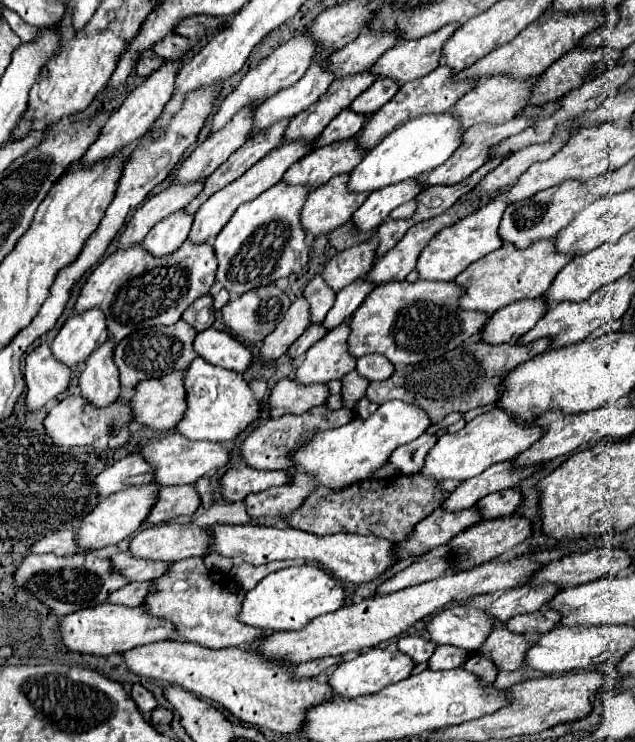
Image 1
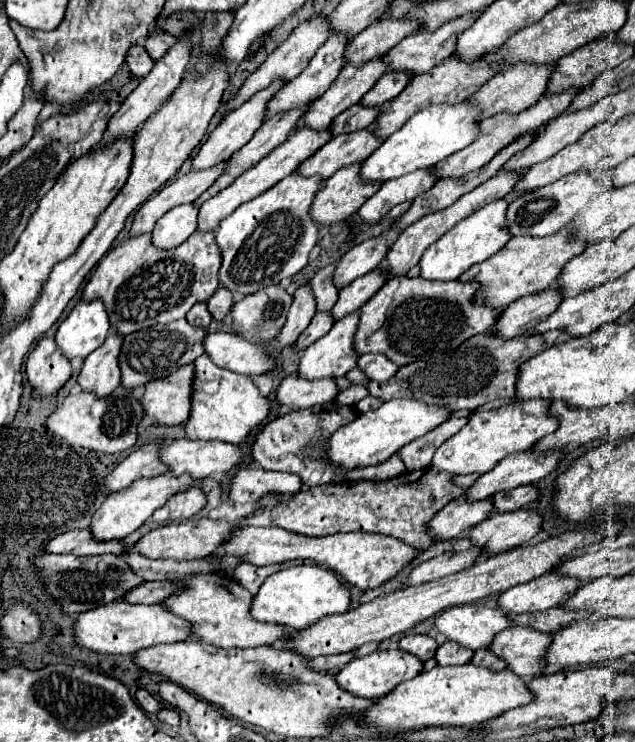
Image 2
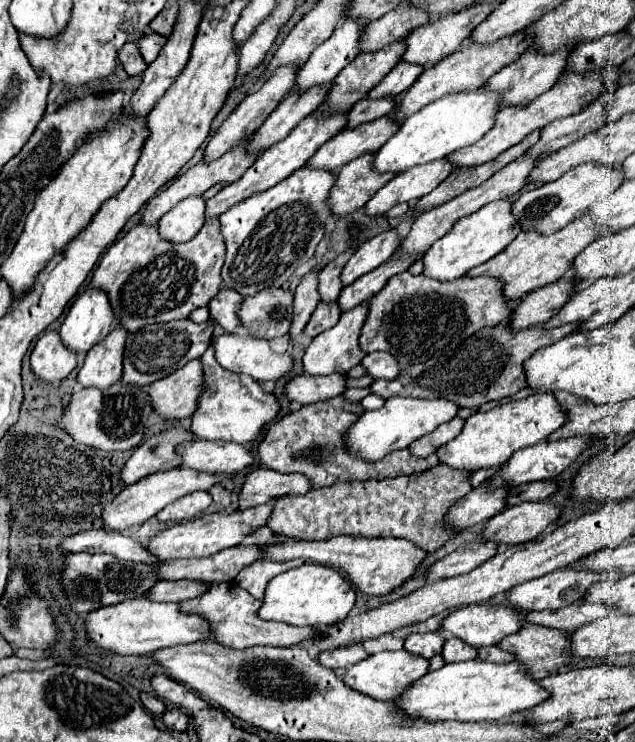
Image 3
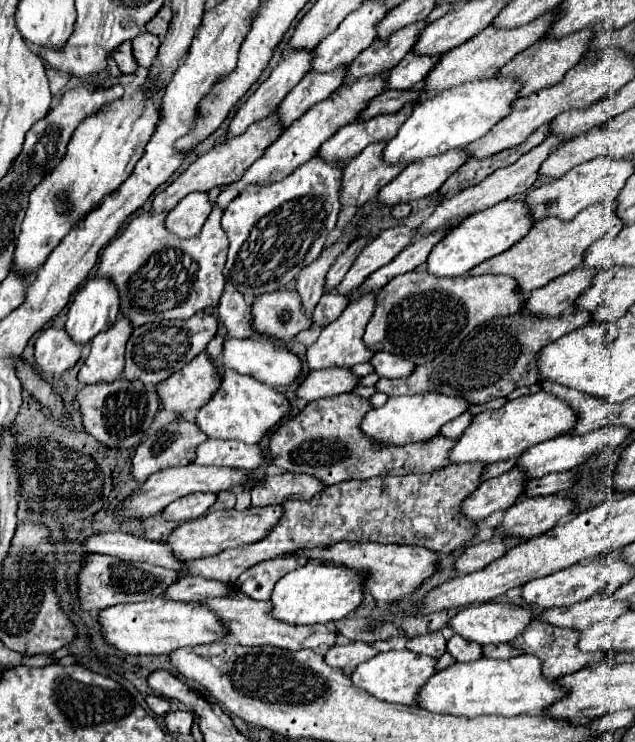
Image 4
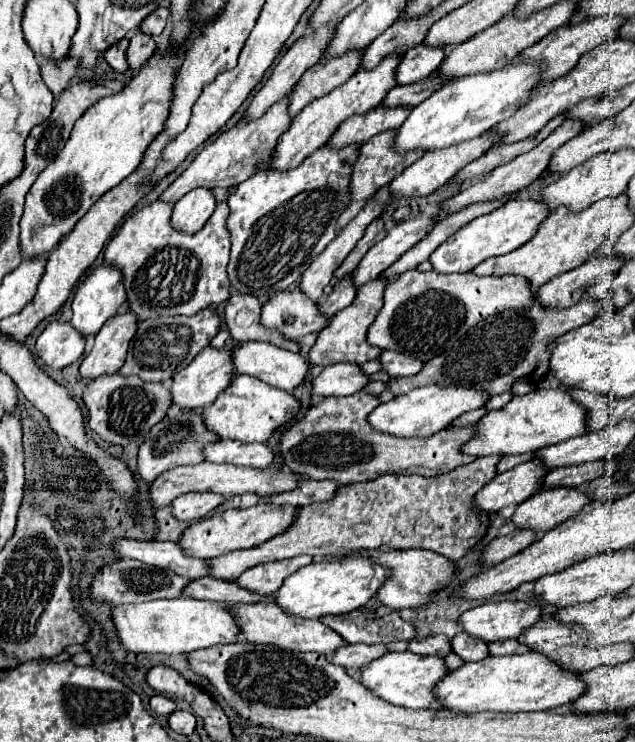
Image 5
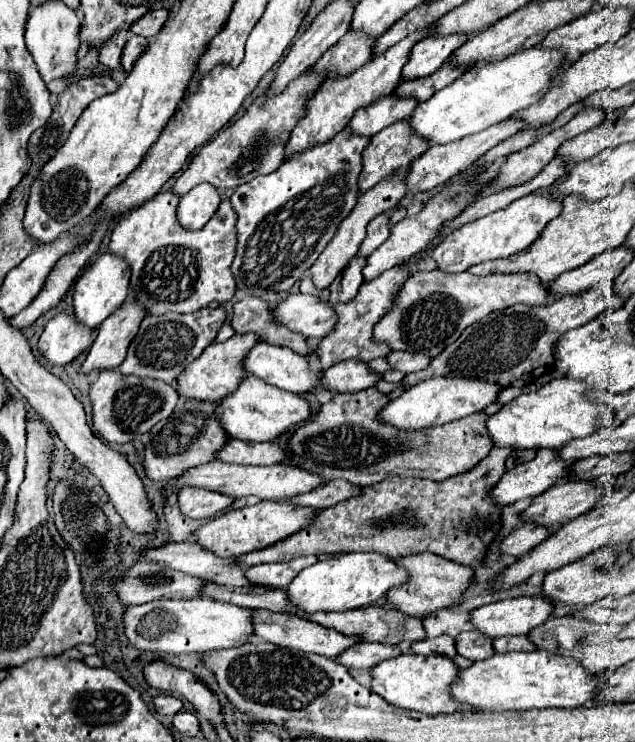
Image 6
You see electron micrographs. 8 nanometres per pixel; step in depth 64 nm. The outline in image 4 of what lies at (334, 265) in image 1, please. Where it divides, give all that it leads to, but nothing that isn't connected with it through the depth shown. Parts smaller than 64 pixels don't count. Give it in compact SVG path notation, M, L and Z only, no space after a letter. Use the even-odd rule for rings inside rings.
M402 224L380 232L372 242L368 242L362 248L362 252L354 260L352 268L344 276L340 288L336 288L338 294L348 294L354 288L358 288L358 284L364 282L364 278L368 274L372 274L380 266L388 264L396 254L400 254L402 248L410 244L414 234L416 234L414 228L408 228L408 226L402 226Z

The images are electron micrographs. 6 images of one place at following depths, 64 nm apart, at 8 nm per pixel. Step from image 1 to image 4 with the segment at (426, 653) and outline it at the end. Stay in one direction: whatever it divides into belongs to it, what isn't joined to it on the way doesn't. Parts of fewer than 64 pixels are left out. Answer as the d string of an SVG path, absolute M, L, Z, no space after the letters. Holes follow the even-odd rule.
M430 632L430 634L420 634L420 636L414 636L408 640L406 644L408 650L412 652L418 652L418 654L426 654L426 656L432 656L432 658L438 658L446 652L446 640L442 636L442 632Z

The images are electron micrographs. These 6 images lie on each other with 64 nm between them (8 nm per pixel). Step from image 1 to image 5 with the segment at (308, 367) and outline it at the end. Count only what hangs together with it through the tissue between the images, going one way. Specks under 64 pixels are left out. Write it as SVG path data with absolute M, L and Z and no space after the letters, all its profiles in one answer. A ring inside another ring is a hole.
M372 280L364 286L358 288L358 294L354 298L354 302L340 310L324 328L324 332L318 334L316 344L310 348L310 364L312 366L330 366L330 364L338 364L338 362L350 362L350 364L364 364L368 360L376 360L380 356L380 348L372 348L366 342L366 330L372 324L372 320L376 318L376 312L380 310L382 304L382 292L386 288L388 280Z

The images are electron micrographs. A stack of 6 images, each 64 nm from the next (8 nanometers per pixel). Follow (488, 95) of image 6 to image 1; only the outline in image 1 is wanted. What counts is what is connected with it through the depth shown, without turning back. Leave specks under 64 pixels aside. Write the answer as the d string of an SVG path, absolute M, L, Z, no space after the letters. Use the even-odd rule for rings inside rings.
M428 114L416 120L408 120L394 132L390 132L376 148L372 148L362 162L350 172L348 190L350 192L376 192L390 184L398 184L410 178L418 178L424 172L434 170L436 166L444 164L450 154L460 146L460 124L456 118L446 114Z

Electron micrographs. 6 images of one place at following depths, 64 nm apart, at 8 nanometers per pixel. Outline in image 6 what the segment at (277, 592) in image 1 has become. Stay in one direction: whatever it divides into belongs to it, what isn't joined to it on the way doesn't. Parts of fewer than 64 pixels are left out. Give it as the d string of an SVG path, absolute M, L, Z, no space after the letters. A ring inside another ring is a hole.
M350 552L334 558L318 560L310 568L304 568L286 588L288 604L304 614L314 612L344 612L352 608L362 608L376 602L388 592L388 588L406 582L408 574L404 568L396 566L390 558L378 552Z

